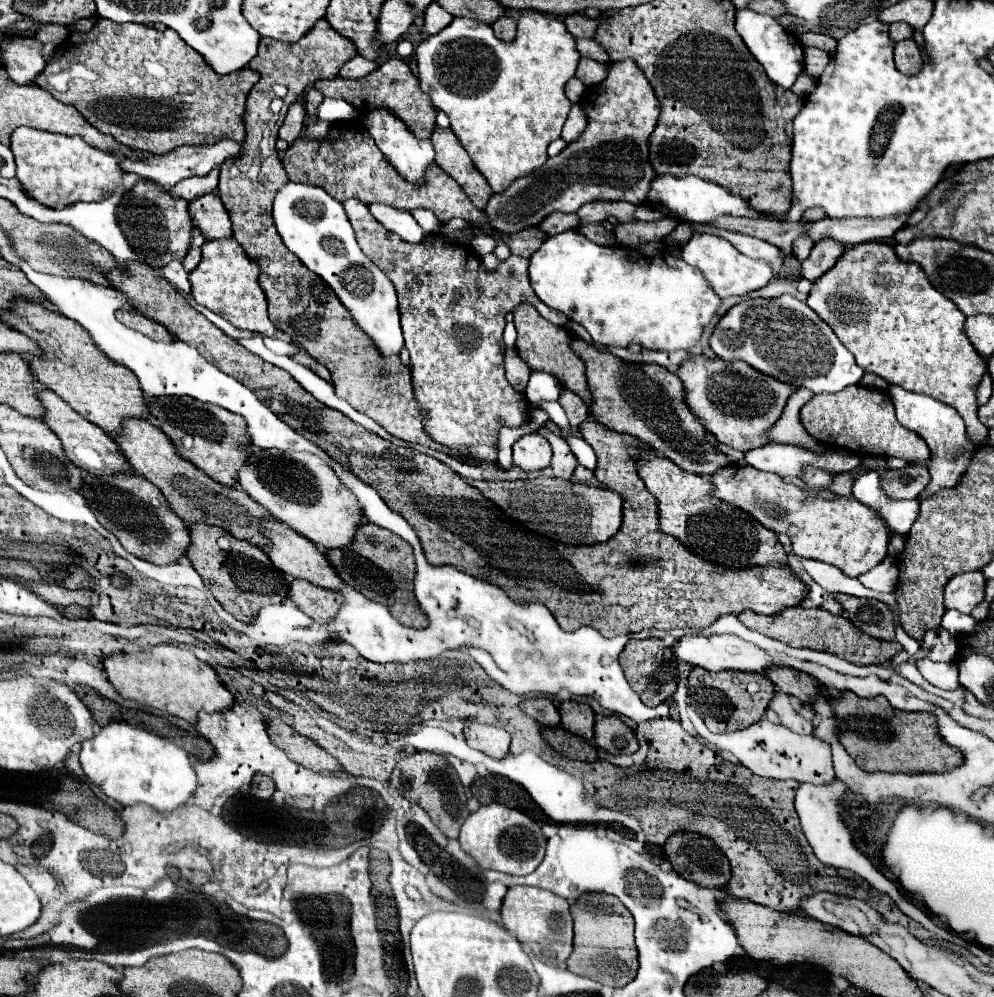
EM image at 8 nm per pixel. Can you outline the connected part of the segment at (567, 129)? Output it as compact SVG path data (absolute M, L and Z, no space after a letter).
M573 104L567 116L567 122L563 126L563 134L571 134L573 136L571 140L575 140L579 134L583 134L585 128L587 128L587 116L579 104Z

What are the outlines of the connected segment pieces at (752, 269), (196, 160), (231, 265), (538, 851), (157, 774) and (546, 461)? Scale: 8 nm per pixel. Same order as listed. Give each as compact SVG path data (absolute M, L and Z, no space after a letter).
M695 234L683 248L681 248L681 258L695 266L695 268L701 268L705 274L707 274L707 280L709 284L713 286L713 290L721 296L721 298L727 298L727 296L743 296L743 294L749 294L757 288L763 288L767 286L769 282L773 282L775 278L785 278L785 280L791 280L791 282L797 282L801 264L794 259L794 256L790 253L784 253L786 261L786 268L783 268L781 274L775 274L773 268L767 268L767 262L765 260L753 260L745 254L741 254L737 248L733 248L729 242L725 242L723 238L719 236L713 236L713 234Z
M219 140L217 144L209 144L209 146L183 146L165 156L149 156L145 160L121 160L121 168L125 172L135 172L135 174L147 176L147 178L159 182L163 188L171 188L183 178L189 178L195 174L205 176L209 170L219 168L225 160L229 160L229 158L235 160L235 156L241 156L241 150L243 150L243 144L239 144L239 142Z
M225 238L225 240L211 240L203 244L203 260L189 274L189 280L197 304L223 316L235 328L273 336L275 326L267 316L267 300L257 284L257 276L259 276L257 264L247 258L243 248L233 238Z
M487 804L477 812L469 814L469 818L461 826L459 844L461 848L475 858L481 868L499 870L507 874L531 874L545 856L547 838L541 832L541 826L529 816L509 808L505 804Z
M127 722L103 726L97 736L83 742L79 758L89 780L123 806L147 804L159 814L171 814L189 802L197 786L195 768L181 746Z
M527 434L513 444L513 462L527 474L541 472L551 466L551 446L541 434Z

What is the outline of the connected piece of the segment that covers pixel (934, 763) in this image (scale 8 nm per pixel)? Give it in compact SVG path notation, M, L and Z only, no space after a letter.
M845 692L843 696L833 698L831 704L837 714L837 732L841 744L867 772L945 772L963 764L963 752L945 744L941 734L937 734L937 720L931 712L901 712L891 708L885 698L875 698L865 706L865 698L859 698L853 692Z

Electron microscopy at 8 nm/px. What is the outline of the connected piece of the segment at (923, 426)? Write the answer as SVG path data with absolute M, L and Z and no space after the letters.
M889 386L887 392L889 392L889 398L895 406L897 420L905 428L917 432L927 442L927 446L931 450L931 458L927 464L927 468L931 472L931 482L927 484L925 494L921 494L921 496L931 496L931 494L939 492L941 488L955 486L971 462L971 460L959 460L959 456L967 448L967 434L965 434L963 418L957 414L957 410L953 406L939 402L927 394L915 394L915 392L909 392L901 386Z

